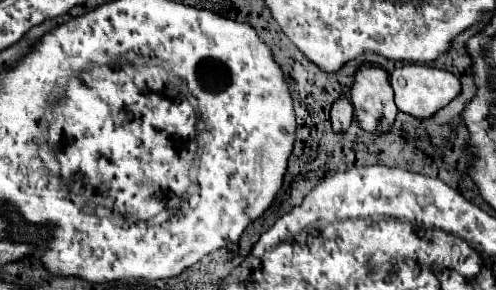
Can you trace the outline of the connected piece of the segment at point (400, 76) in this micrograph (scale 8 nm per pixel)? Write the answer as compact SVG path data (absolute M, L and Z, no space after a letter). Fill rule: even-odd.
M406 64L402 68L396 68L390 76L390 84L394 88L398 110L420 120L432 118L438 110L442 110L450 100L454 100L460 94L460 80L454 74L422 64Z

